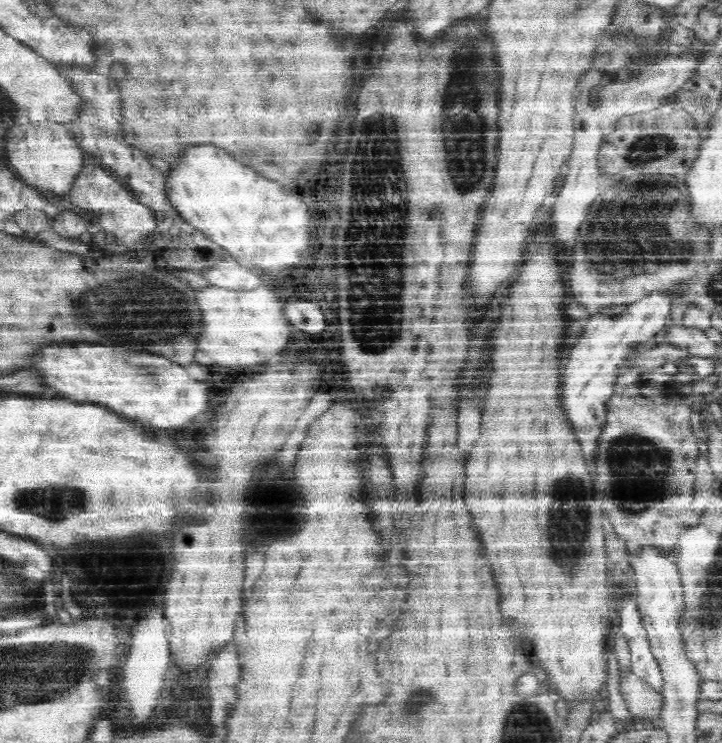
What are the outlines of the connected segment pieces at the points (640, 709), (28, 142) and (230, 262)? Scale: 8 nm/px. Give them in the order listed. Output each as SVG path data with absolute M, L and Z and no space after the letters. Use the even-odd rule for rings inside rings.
M633 672L622 677L621 692L627 708L633 715L637 725L642 722L657 722L664 707L661 691L652 688L645 680L638 678Z
M44 121L32 125L22 125L8 130L7 138L1 144L8 154L10 164L21 178L34 188L52 190L56 194L67 194L84 166L84 149L75 139L69 126L60 123Z
M228 258L220 264L216 264L206 278L214 286L224 286L224 288L242 288L242 286L252 286L260 284L260 278L256 274L246 272L234 258Z

